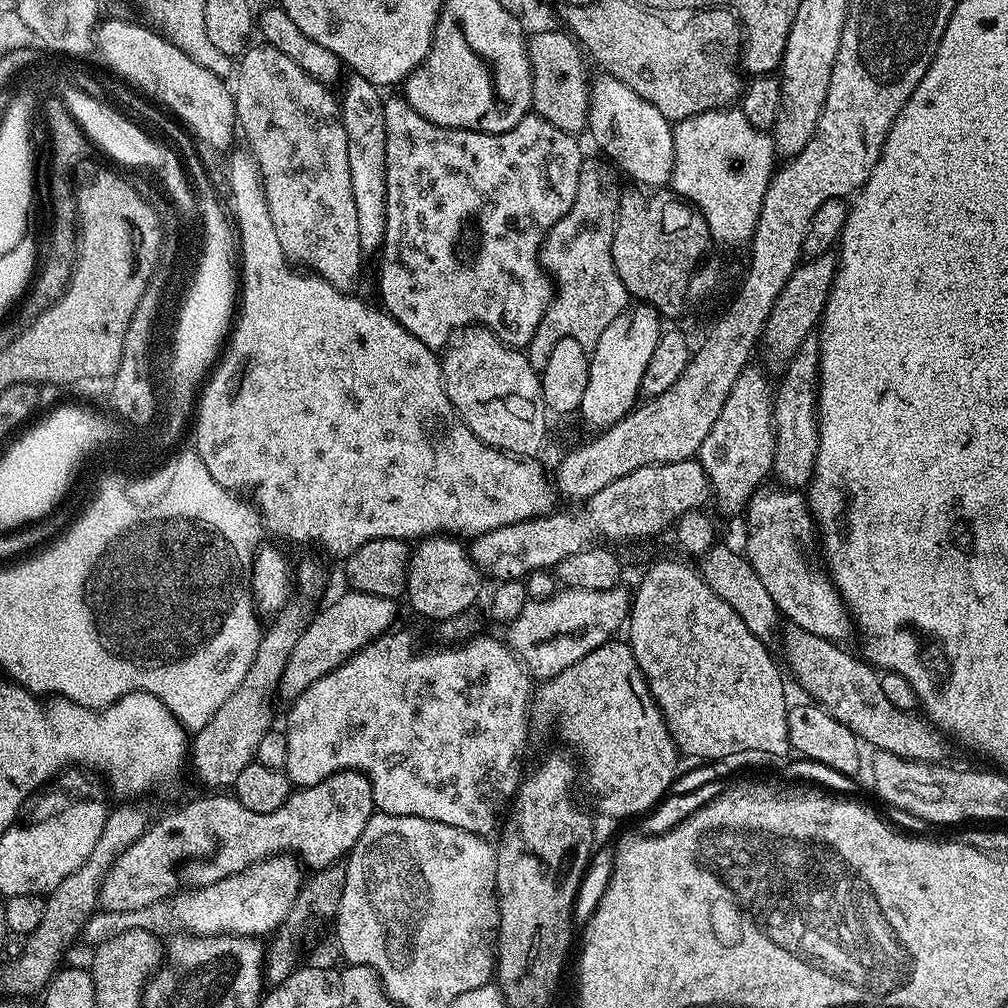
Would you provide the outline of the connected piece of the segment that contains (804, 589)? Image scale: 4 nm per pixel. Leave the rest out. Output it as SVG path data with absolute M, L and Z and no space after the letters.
M783 486L768 487L757 488L746 509L748 537L742 548L750 566L762 578L762 586L766 586L775 602L776 611L789 625L827 640L844 642L854 632L854 621L822 559L816 522L805 493Z

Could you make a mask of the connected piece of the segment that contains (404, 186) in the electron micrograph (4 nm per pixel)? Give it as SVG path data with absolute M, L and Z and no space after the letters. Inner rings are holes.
M391 98L384 101L384 117L386 118L386 230L384 243L380 245L378 259L380 265L376 268L376 284L380 287L380 300L385 312L414 338L418 338L426 347L440 350L449 343L450 337L457 330L469 326L488 328L503 344L510 348L527 349L534 338L534 330L538 330L538 322L542 322L544 311L554 295L554 285L543 264L540 263L540 249L544 247L544 238L548 231L568 213L570 206L574 206L574 198L578 194L578 170L582 159L582 151L576 145L577 137L570 132L558 130L558 126L550 126L541 116L529 114L522 117L510 130L505 132L475 132L465 128L443 128L418 114L407 100ZM471 216L476 216L480 223L480 249L476 252L472 264L460 264L456 257L456 243L460 240L460 227Z

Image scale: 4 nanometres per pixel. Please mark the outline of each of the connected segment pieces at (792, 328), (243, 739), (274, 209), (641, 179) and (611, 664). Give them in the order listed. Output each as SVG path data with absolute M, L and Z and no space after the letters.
M832 252L805 259L796 265L794 274L790 274L786 286L782 286L782 294L778 294L774 310L770 310L770 318L762 335L762 350L764 346L770 363L777 366L787 364L789 358L798 350L798 346L802 346L804 339L813 335L828 301L828 291L834 282L836 262L837 257Z
M296 603L285 604L271 617L272 625L263 629L254 662L250 662L250 670L246 670L246 678L242 678L238 690L234 690L234 694L230 694L230 698L218 706L218 714L214 714L214 718L210 718L210 722L206 722L206 726L199 728L191 737L190 768L208 787L205 789L231 789L238 774L254 763L262 736L273 727L272 695L277 695L282 670L286 670L286 662L290 662L294 646L298 646L298 638L304 632L306 617L309 615L306 605Z
M256 42L253 48L252 46L253 44L239 57L238 63L235 65L234 81L236 80L236 84L231 85L232 99L236 101L236 118L242 129L242 136L248 139L249 146L247 145L247 147L250 149L250 154L255 157L256 165L260 167L260 180L264 183L266 206L270 210L274 230L278 233L278 242L282 242L282 250L293 265L303 266L307 271L315 272L317 276L330 282L335 288L355 289L355 284L360 280L360 267L366 260L366 254L362 250L358 238L358 213L354 207L354 193L350 187L350 161L346 154L346 130L340 121L340 105L337 97L329 85L315 80L309 72L302 70L302 66L298 66L298 62L286 58L286 54L282 54L282 50L274 50L274 46L263 42Z
M600 74L597 80L593 79L588 94L588 126L587 131L592 132L592 140L601 148L599 151L625 177L637 180L637 185L648 190L656 190L667 185L672 178L672 167L674 166L674 138L672 137L673 121L666 119L655 106L650 106L646 98L638 98L626 82L607 74Z
M616 638L609 643L598 646L594 650L590 650L590 654L586 654L586 658L578 658L578 662L574 662L574 666L566 666L566 670L562 670L562 674L558 674L553 680L543 681L535 689L534 708L535 711L540 711L540 716L546 723L552 724L556 720L557 734L566 743L573 744L576 747L577 753L575 752L575 755L582 765L582 784L588 787L588 792L592 795L592 800L596 803L596 808L602 815L613 816L616 820L622 819L623 816L638 816L640 818L650 813L664 797L668 796L672 788L670 787L672 779L676 776L676 756L678 757L678 749L674 741L672 741L672 735L666 726L663 714L660 713L660 708L656 704L656 700L650 694L648 683L638 666L638 662L634 658L632 648L623 639Z

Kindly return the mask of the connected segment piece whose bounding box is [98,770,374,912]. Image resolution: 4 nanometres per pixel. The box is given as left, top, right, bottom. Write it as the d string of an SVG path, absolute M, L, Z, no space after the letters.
M335 772L330 778L326 778L322 782L318 782L309 788L296 788L291 796L286 798L286 802L282 802L282 806L278 806L278 810L270 810L270 814L258 814L254 810L246 810L246 806L242 806L242 802L238 802L235 795L232 794L204 794L201 800L192 800L189 804L184 804L181 808L176 808L173 812L168 812L160 821L149 823L147 830L142 834L142 838L138 838L138 842L134 842L134 846L130 846L126 850L122 850L122 854L112 863L112 869L104 875L104 880L100 883L100 894L98 904L103 911L106 912L125 912L126 910L142 910L142 906L150 906L159 900L165 900L166 897L174 895L181 889L205 888L214 882L218 882L222 878L226 878L230 874L238 874L242 870L246 870L251 864L258 863L268 856L279 856L281 854L295 854L301 865L307 866L309 869L317 870L320 868L330 867L337 862L343 861L348 853L352 851L352 847L358 842L358 838L362 838L362 830L366 826L366 822L374 814L374 805L372 803L372 787L370 782L361 772Z

